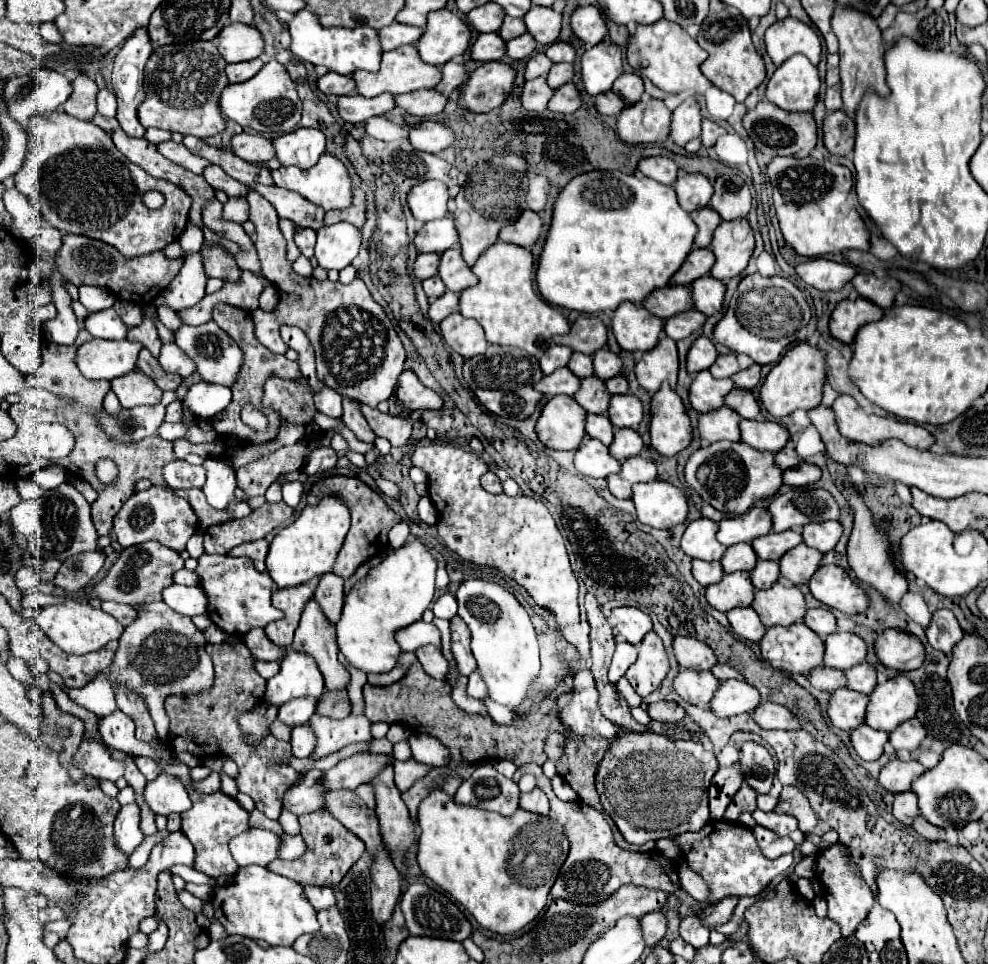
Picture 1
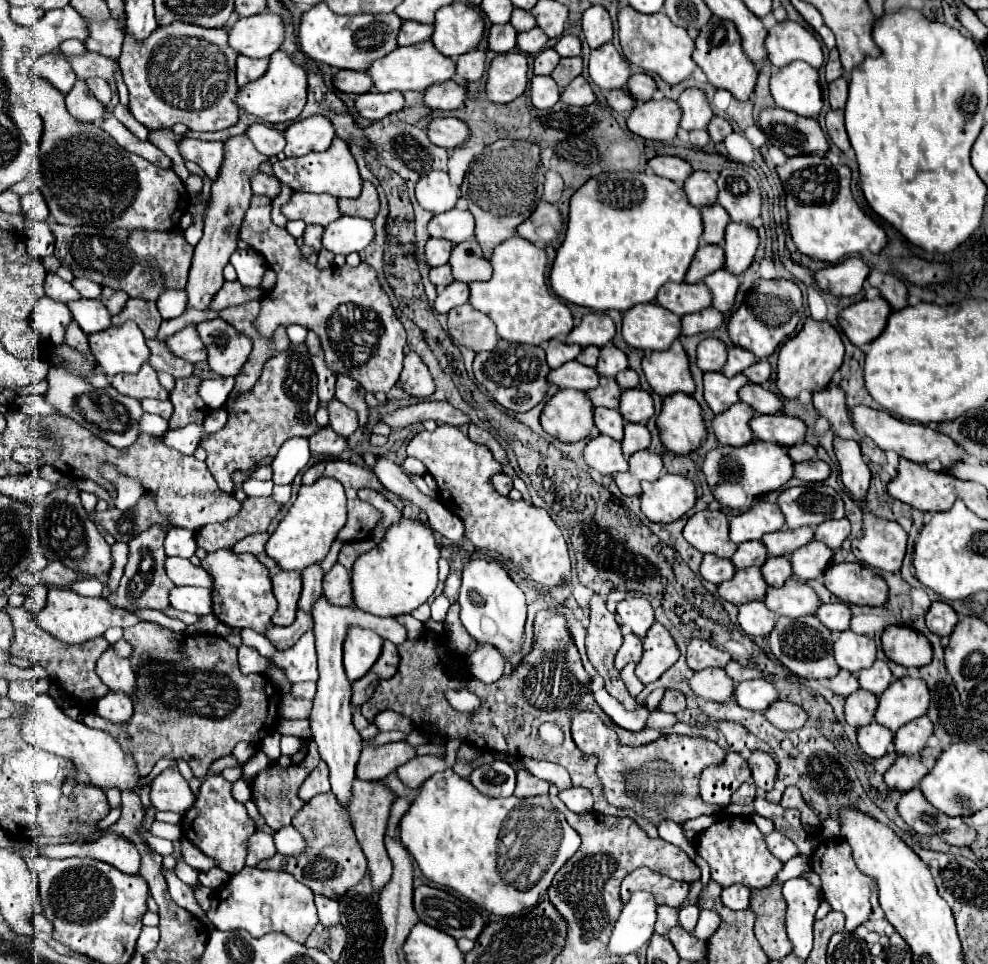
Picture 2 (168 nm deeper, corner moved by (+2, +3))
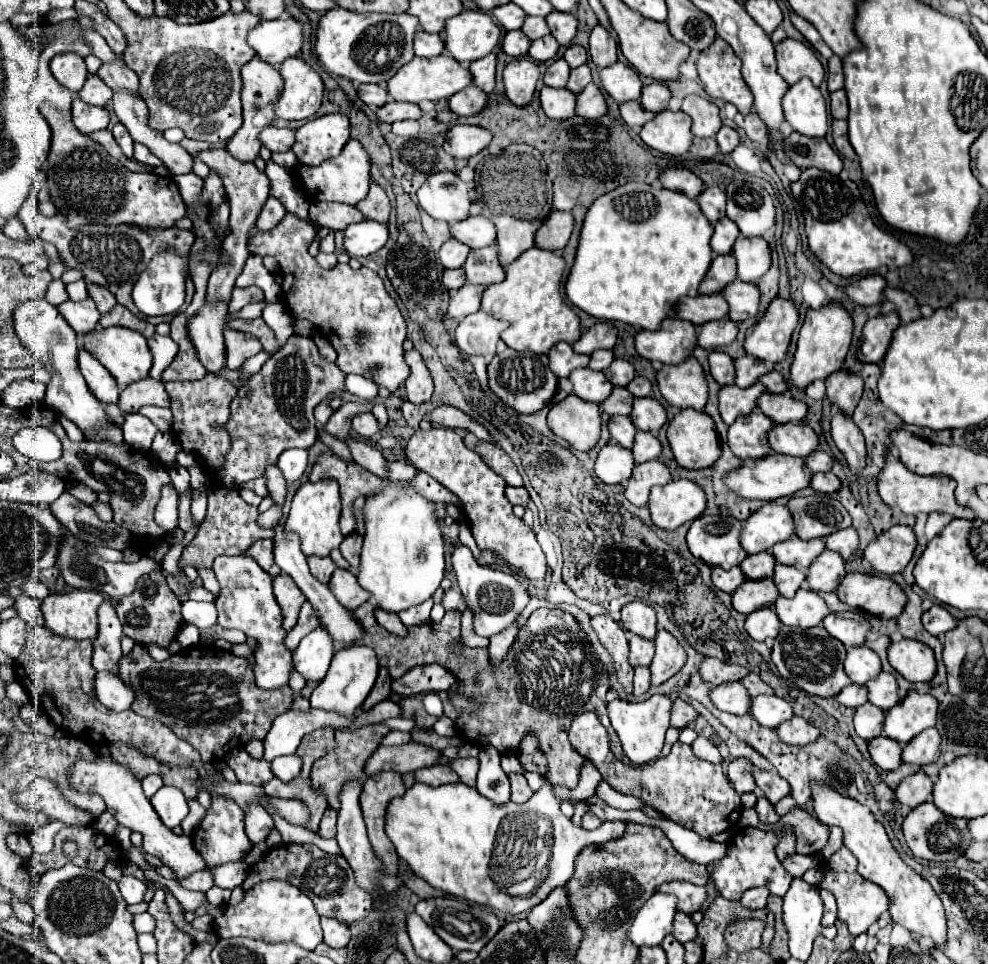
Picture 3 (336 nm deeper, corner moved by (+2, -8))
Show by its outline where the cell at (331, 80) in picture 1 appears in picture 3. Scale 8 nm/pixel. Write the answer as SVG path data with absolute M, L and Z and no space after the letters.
M357 85L357 95L369 107L379 107L389 101L389 95L381 85Z

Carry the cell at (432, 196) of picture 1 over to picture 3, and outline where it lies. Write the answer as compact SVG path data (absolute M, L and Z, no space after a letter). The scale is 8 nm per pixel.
M441 171L431 175L417 191L417 197L419 207L433 219L453 223L469 217L469 189L455 173Z

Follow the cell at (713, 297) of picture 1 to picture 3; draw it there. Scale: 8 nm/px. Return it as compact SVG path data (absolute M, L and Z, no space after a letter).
M735 279L731 285L727 285L721 295L729 303L729 319L731 321L745 321L749 317L755 317L759 311L759 289L757 285L743 283Z

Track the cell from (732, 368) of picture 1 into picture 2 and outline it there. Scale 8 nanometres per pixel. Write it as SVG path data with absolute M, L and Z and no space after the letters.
M733 346L729 350L729 360L727 360L725 368L723 368L723 374L729 376L729 378L733 378L733 376L741 374L745 368L749 368L755 362L757 362L757 358L751 352L743 350L741 346Z

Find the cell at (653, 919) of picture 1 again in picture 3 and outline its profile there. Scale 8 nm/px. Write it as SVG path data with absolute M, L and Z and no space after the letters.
M677 913L677 915L675 915L675 921L673 921L673 931L671 931L671 935L673 935L679 943L687 943L687 941L693 941L693 939L695 939L697 927L695 927L695 923L689 919L689 915Z

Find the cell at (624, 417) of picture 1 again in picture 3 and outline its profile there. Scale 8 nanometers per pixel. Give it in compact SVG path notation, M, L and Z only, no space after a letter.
M651 397L635 399L633 411L629 417L639 431L649 431L649 433L657 433L667 421L667 413L665 413L663 405Z

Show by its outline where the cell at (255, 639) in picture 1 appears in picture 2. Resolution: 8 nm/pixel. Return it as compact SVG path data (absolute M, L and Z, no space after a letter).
M297 610L297 620L291 624L291 626L273 626L267 630L267 638L271 640L271 644L277 648L277 650L287 650L291 648L307 630L313 628L313 618L309 612L305 610Z

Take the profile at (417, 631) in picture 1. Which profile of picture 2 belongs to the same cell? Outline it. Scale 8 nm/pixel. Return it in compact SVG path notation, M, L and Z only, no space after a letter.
M319 596L311 608L313 620L315 620L315 640L317 640L317 656L319 656L319 680L317 680L317 694L313 698L313 710L309 716L311 722L311 734L319 746L321 758L327 762L331 770L331 792L337 796L339 804L347 810L347 820L351 822L349 816L349 800L351 800L351 786L355 780L355 766L359 760L359 754L363 750L363 738L359 732L353 728L351 714L351 682L345 676L343 670L343 642L349 632L349 628L359 626L359 628L369 628L375 630L383 640L391 640L393 644L403 644L407 640L405 628L395 620L395 618L381 618L373 616L365 610L359 610L357 606L335 606L331 604L325 596Z

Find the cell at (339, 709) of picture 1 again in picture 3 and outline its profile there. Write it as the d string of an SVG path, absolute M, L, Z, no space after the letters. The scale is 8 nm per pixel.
M379 669L379 677L371 689L371 693L367 695L367 699L363 701L361 709L369 711L371 707L375 707L377 703L381 703L383 699L387 699L391 695L391 677L387 673L387 669Z

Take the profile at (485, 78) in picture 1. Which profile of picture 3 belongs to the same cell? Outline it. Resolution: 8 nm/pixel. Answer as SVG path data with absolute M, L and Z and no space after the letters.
M515 59L503 69L505 95L513 105L527 105L533 99L535 85L539 79L537 63L531 59Z

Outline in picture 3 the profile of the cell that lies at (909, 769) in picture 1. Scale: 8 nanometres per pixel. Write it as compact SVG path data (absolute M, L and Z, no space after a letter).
M919 771L915 775L905 777L899 783L899 787L895 789L895 797L897 797L899 803L903 803L903 805L913 809L913 807L917 807L917 805L921 805L921 803L931 799L931 789L933 789L931 779L923 771Z

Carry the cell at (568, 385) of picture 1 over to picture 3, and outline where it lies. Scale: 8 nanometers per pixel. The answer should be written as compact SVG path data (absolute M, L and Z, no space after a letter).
M587 367L575 369L569 375L569 379L573 383L573 395L581 397L583 401L591 401L591 403L603 403L613 389L603 373L591 371Z

